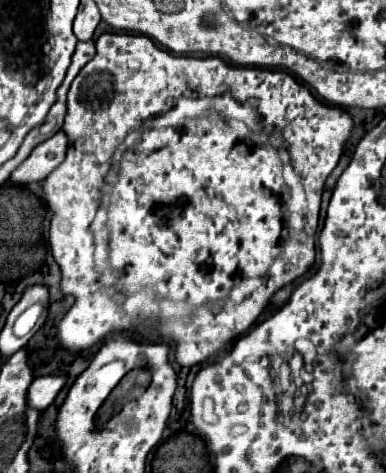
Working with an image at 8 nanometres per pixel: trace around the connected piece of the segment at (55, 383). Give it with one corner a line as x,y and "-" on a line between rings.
48,375
48,377
38,377
28,389
28,403
40,411
44,411
60,393
60,389
66,385
64,375

